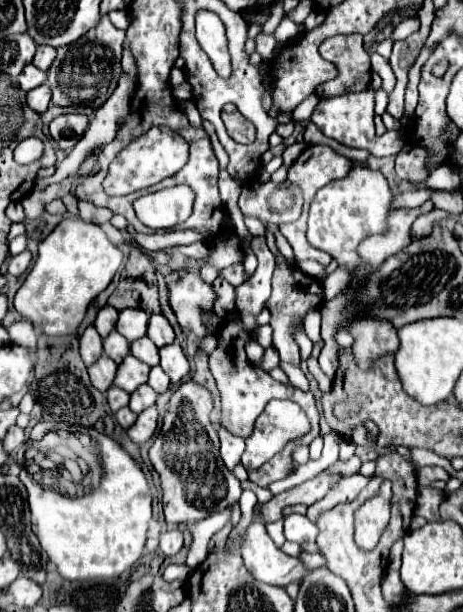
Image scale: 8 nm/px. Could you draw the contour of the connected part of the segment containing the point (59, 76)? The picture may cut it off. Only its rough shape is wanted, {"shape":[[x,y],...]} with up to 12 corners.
{"shape":[[103,17],[57,49],[53,105],[101,107],[123,73],[125,31]]}

